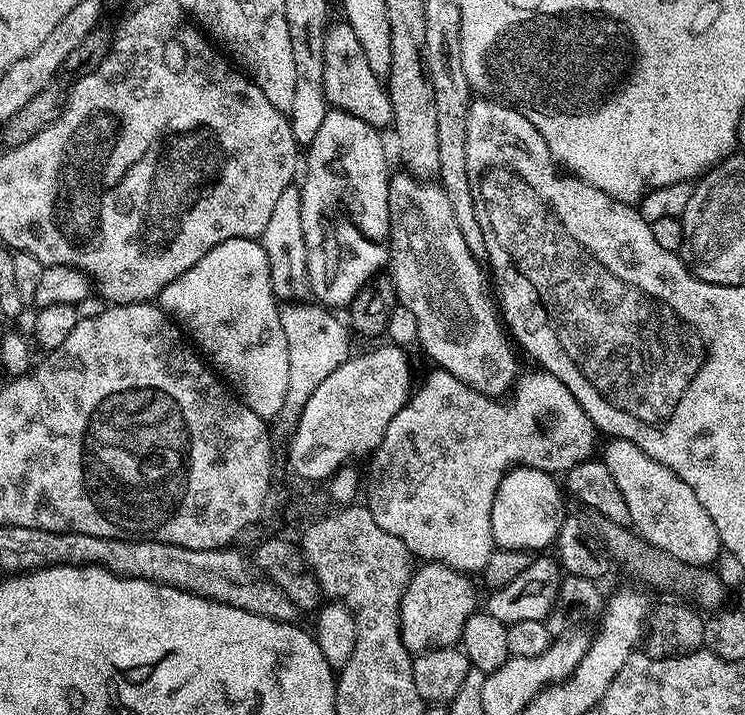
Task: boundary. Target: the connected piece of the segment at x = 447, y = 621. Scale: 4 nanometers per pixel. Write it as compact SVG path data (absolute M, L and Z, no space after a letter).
M424 562L413 571L400 603L400 637L408 652L419 654L460 644L466 618L478 608L476 588L468 580L471 579L465 573L456 572L445 564Z

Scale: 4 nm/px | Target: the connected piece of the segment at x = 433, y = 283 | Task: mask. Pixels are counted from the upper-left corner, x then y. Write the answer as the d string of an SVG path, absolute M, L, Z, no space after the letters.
M411 174L403 175L393 175L388 181L390 230L387 267L392 268L390 279L396 288L396 299L417 318L418 344L424 347L426 355L432 356L437 369L449 372L482 394L493 398L507 397L518 379L517 349L510 343L509 333L502 323L489 277L485 269L484 272L480 269L483 268L481 261L470 254L462 230L458 230L458 222L454 222L454 206L450 204L447 192L439 183L421 180Z

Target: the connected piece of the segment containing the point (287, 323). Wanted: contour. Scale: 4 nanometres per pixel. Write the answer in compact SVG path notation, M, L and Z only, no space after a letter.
M285 303L280 310L282 330L286 330L286 346L290 350L290 382L286 385L286 402L284 403L284 409L279 414L279 419L281 421L289 420L289 422L296 421L301 410L303 410L304 403L310 398L314 390L317 390L318 386L330 374L333 374L334 370L342 366L350 356L350 352L348 352L348 336L350 337L350 332L346 327L345 321L343 319L340 321L336 317L339 315L333 314L329 309L316 304L312 306L310 304L296 303Z

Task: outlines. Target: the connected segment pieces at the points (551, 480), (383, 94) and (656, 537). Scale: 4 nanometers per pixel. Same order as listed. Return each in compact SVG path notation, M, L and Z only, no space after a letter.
M517 466L500 477L498 494L492 507L492 543L498 548L535 553L555 545L556 535L566 515L564 496L556 485L555 475L537 468Z
M346 22L339 23L329 23L324 35L324 89L328 103L333 109L349 112L354 118L362 118L362 122L366 122L372 128L384 130L384 127L393 123L392 103L385 81L376 76L374 70L370 70L370 62L366 62L362 42L358 42L352 27Z
M629 440L607 441L604 448L602 467L614 474L622 498L626 498L626 507L630 510L631 527L653 548L658 548L671 559L685 566L708 566L716 555L721 555L720 535L706 514L706 506L698 502L694 490L678 478L662 462L650 458L634 442Z

